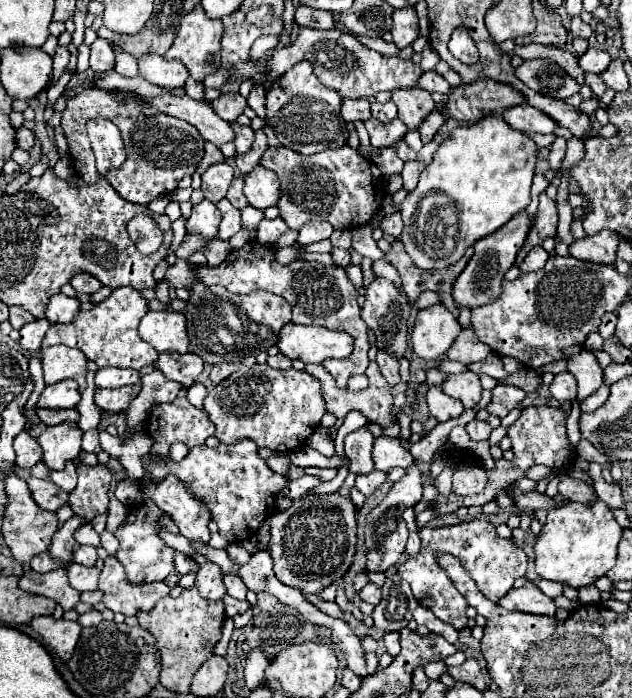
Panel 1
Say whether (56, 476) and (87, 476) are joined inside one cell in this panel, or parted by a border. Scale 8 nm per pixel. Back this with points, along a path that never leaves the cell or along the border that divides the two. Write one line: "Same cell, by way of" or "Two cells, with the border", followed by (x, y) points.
Two cells, with the border (69, 494), (73, 491), (73, 488), (76, 488), (77, 485), (77, 467)

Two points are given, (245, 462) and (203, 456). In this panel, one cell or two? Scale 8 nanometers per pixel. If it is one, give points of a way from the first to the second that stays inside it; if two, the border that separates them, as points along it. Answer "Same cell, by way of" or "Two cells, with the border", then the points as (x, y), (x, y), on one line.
Same cell, by way of (224, 461)

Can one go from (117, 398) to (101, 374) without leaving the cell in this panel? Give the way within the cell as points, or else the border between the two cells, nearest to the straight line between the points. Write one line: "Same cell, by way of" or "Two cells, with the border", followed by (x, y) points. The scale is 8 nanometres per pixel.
Two cells, with the border (95, 390), (119, 389), (120, 387), (125, 387), (126, 385), (133, 385), (141, 382)

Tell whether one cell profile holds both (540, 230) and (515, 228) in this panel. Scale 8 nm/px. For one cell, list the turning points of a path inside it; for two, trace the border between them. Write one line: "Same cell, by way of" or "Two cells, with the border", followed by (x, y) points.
Two cells, with the border (515, 264), (516, 257), (519, 255), (520, 249), (524, 246), (524, 243), (526, 242), (528, 235), (530, 234), (532, 225), (535, 223), (535, 217)

